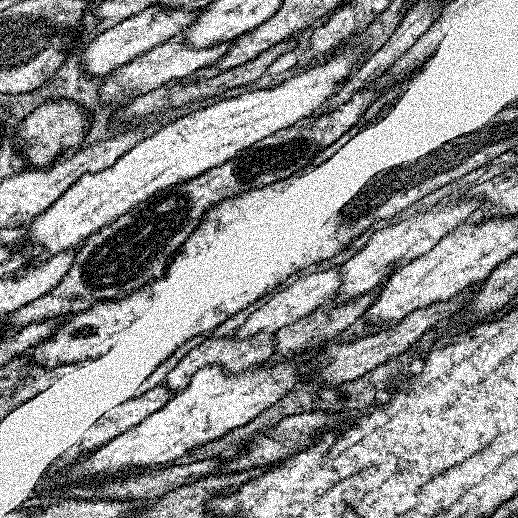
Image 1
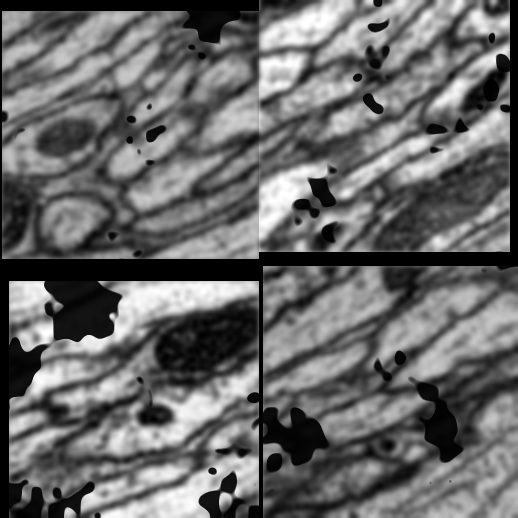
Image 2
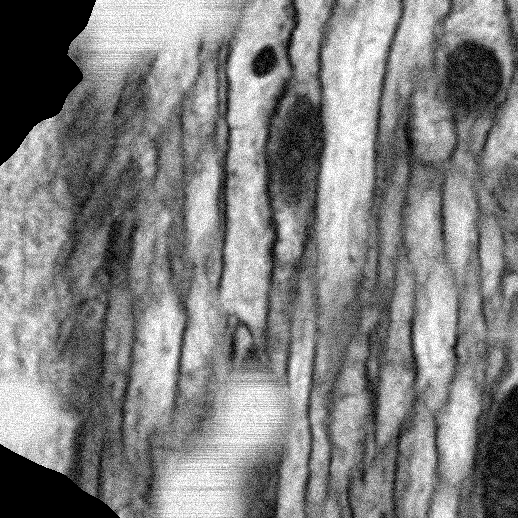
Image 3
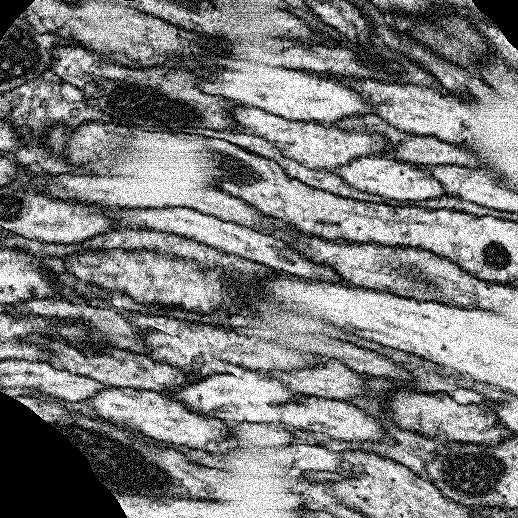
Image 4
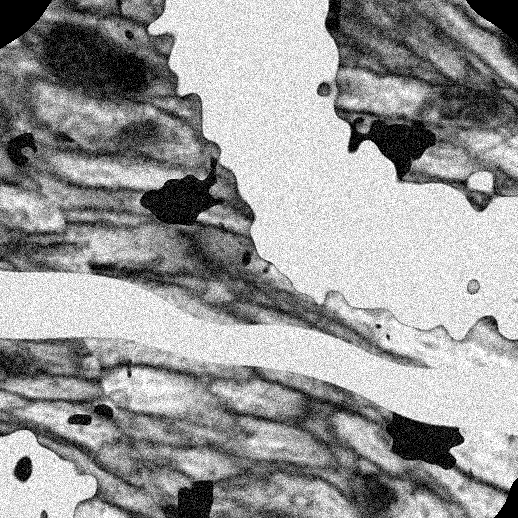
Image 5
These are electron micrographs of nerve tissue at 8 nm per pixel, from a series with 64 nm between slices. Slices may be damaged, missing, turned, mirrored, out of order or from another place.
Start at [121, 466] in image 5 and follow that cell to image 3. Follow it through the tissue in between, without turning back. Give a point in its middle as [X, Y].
[455, 441]

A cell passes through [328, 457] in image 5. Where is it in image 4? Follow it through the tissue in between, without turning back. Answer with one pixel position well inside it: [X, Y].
[336, 419]

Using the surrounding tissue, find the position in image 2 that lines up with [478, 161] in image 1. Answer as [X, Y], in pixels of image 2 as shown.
[504, 204]

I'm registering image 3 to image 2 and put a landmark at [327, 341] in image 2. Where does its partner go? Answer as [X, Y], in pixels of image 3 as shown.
[227, 253]

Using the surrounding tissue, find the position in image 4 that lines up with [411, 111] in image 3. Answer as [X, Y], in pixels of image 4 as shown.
[433, 395]

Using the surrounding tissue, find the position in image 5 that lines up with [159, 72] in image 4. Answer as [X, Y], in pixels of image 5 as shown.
[96, 16]

